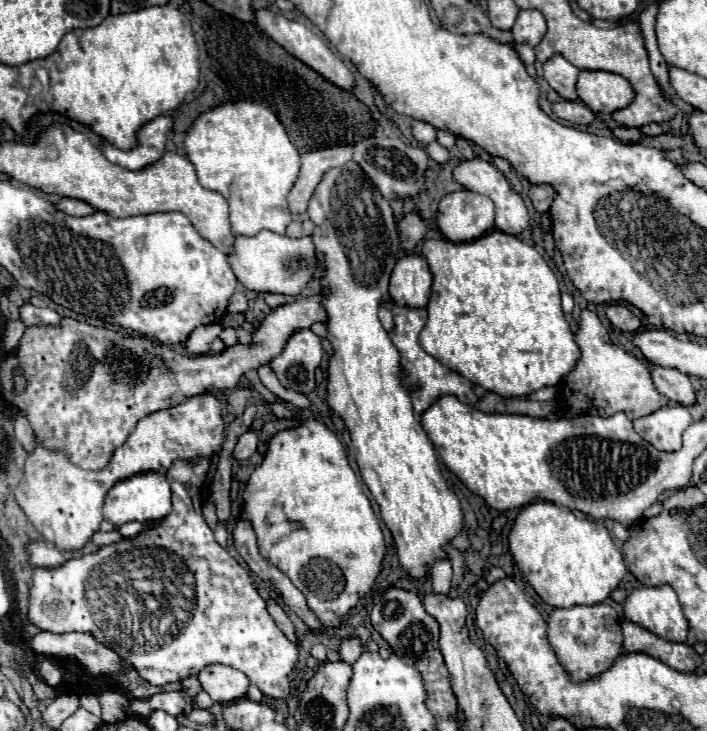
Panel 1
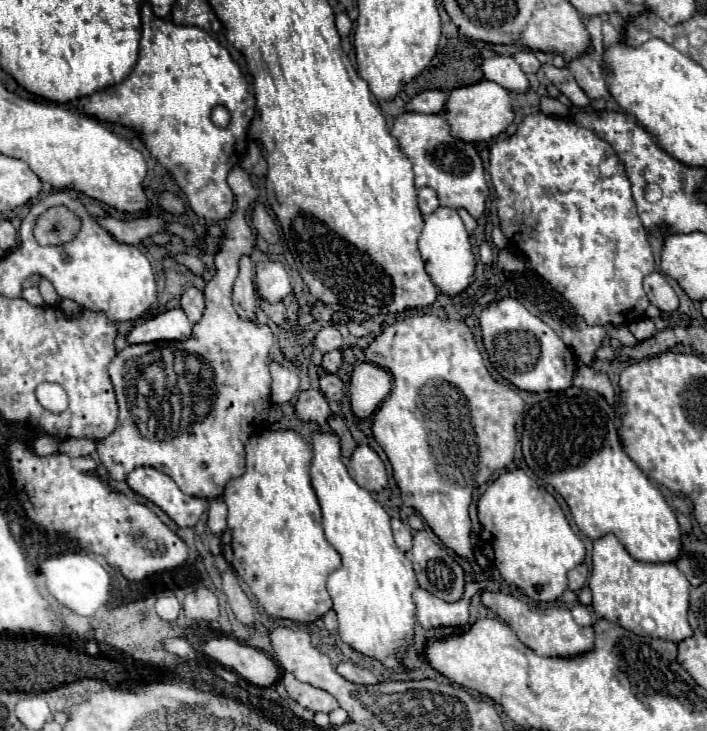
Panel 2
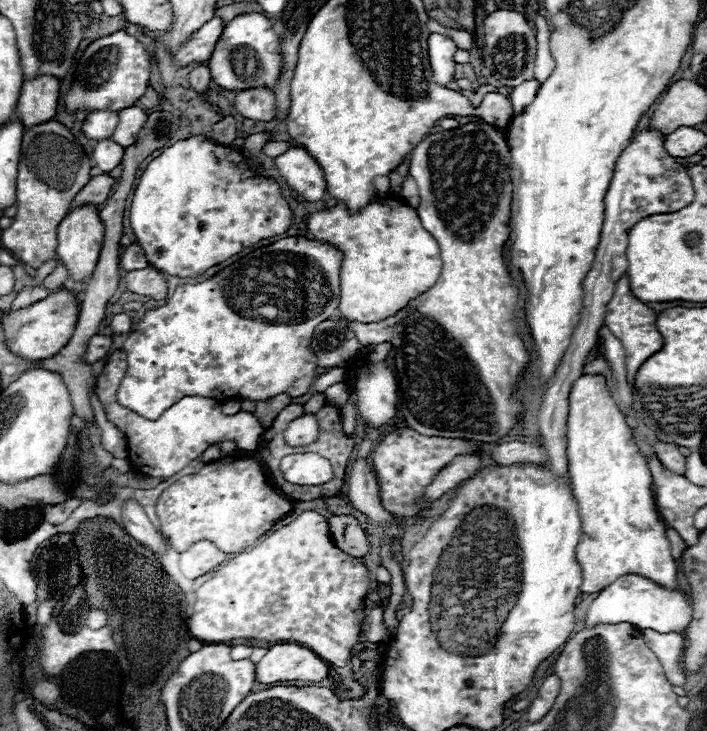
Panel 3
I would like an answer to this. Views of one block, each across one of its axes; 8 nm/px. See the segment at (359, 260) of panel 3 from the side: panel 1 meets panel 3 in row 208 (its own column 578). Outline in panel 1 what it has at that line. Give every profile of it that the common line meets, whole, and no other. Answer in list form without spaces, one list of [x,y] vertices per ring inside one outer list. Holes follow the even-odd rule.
[[[582,310],[578,332],[574,334],[574,340],[582,352],[576,368],[564,376],[564,380],[558,386],[558,400],[560,410],[546,416],[546,418],[562,418],[566,412],[574,414],[596,414],[602,418],[608,418],[616,412],[624,412],[630,420],[636,420],[640,416],[648,416],[664,406],[668,406],[668,398],[656,392],[652,384],[652,376],[644,364],[644,360],[638,360],[630,354],[626,354],[620,346],[616,346],[608,338],[608,330],[600,322],[598,314],[594,310]]]

